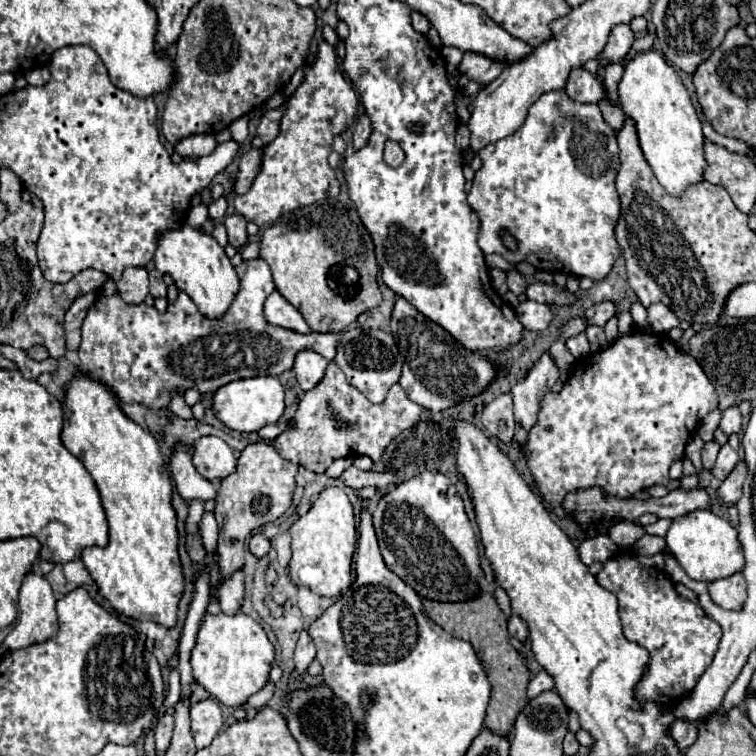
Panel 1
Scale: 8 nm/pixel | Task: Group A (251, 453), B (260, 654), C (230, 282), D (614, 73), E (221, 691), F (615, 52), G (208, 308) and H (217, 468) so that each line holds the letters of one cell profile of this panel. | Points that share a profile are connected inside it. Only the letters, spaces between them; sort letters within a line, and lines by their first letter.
A
B E
C G
D
F
H

